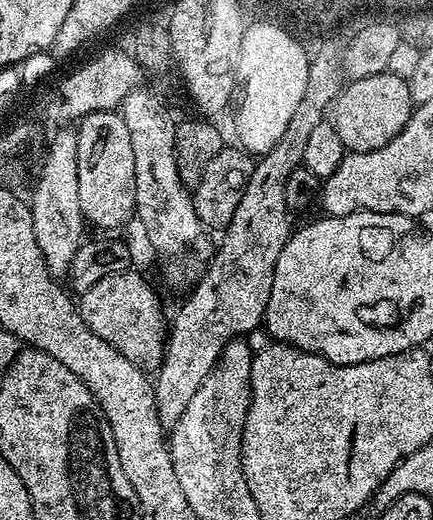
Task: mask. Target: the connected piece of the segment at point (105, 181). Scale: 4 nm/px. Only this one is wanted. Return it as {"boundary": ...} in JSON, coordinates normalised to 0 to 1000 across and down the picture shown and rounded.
{"boundary":[[[266,212],[219,213],[180,229],[173,258],[178,367],[180,377],[192,373],[185,408],[208,433],[212,427],[238,442],[266,442],[289,433],[312,412],[312,310],[289,231],[282,217]]]}

